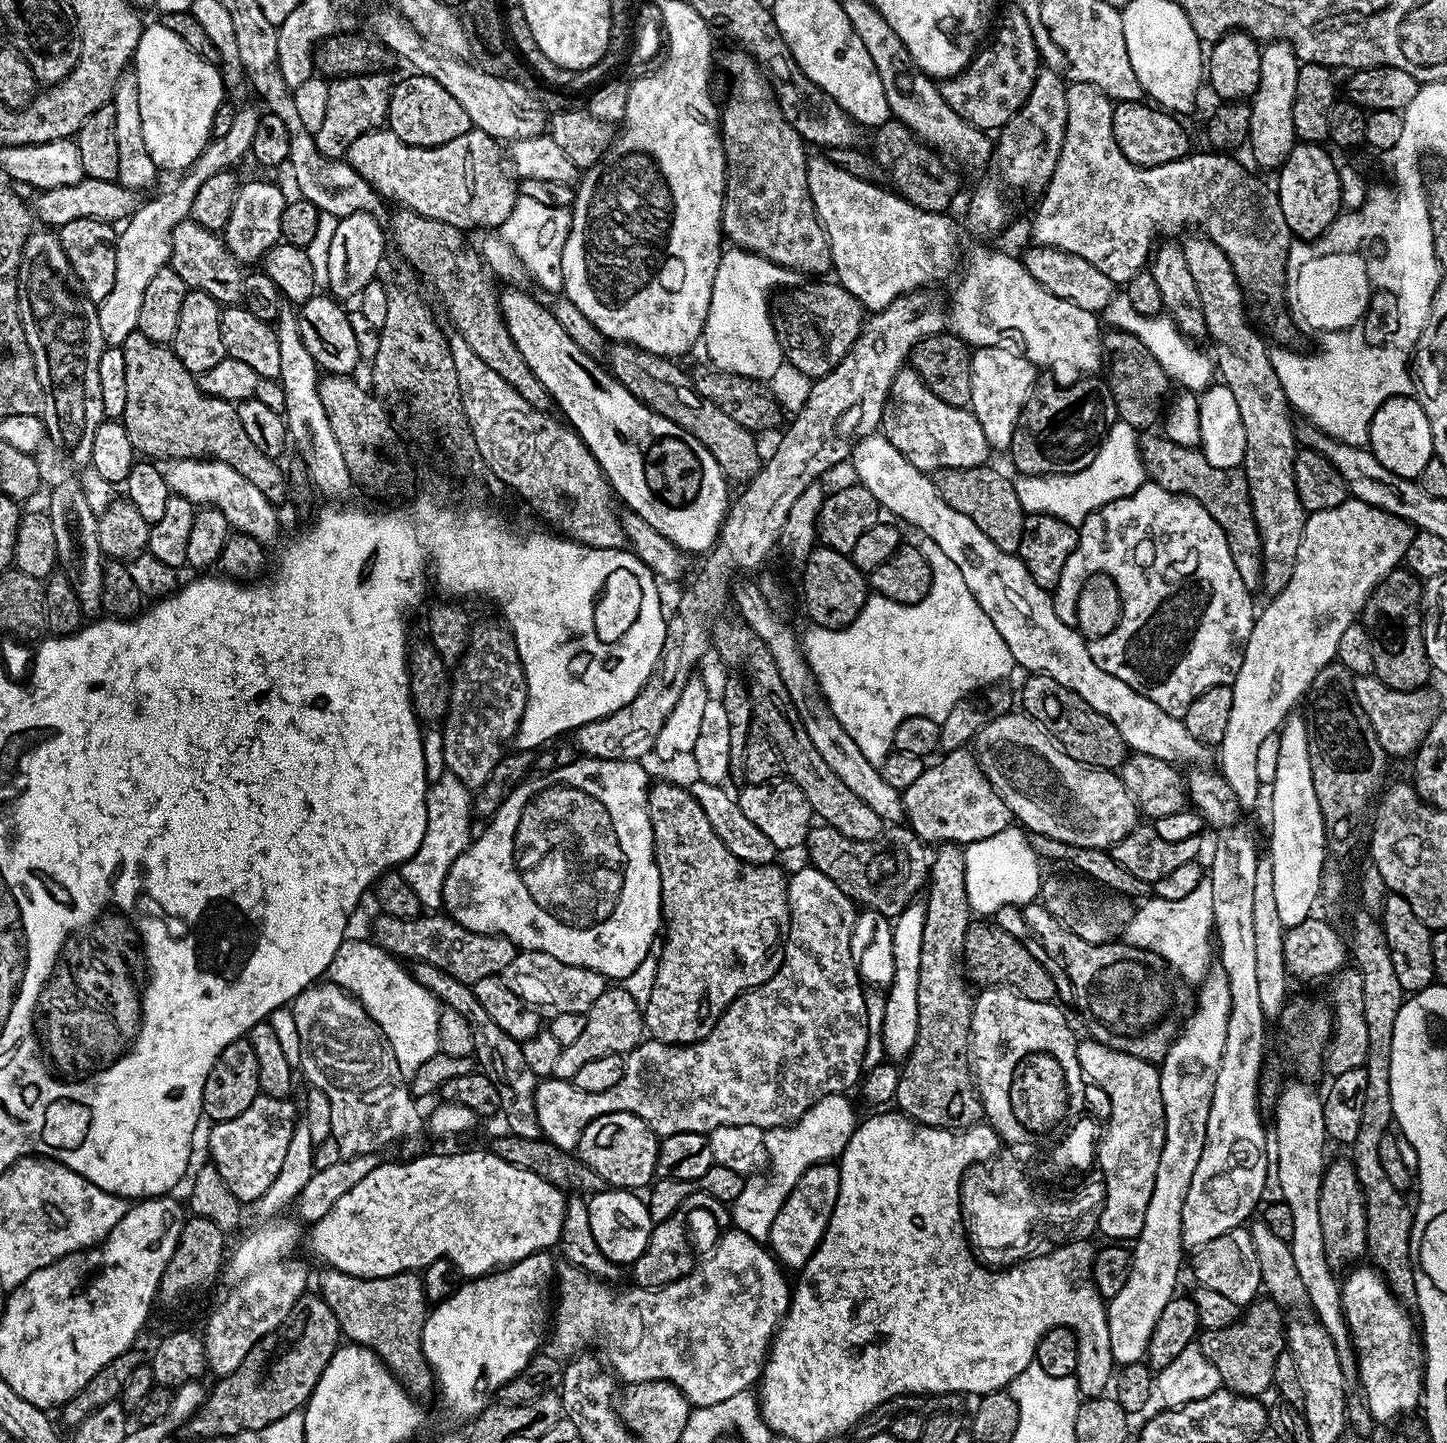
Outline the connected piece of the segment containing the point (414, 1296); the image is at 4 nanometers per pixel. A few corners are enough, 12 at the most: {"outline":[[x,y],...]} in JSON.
{"outline":[[415,1271],[314,1276],[341,1333],[409,1393],[433,1391]]}

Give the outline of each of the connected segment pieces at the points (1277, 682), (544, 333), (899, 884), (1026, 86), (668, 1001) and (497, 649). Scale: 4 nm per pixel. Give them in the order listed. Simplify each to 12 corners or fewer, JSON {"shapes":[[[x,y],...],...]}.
{"shapes":[[[1355,498],[1304,521],[1255,617],[1218,745],[1241,809],[1256,762],[1401,567],[1412,525]],[[519,287],[500,309],[615,499],[707,553],[730,484]],[[827,826],[811,867],[857,905],[898,917],[930,878],[925,841],[901,826],[858,841]],[[1018,10],[942,98],[975,128],[999,130],[1042,68]],[[648,790],[666,927],[644,1027],[696,1044],[784,962],[788,882]],[[471,629],[442,721],[445,766],[479,790],[528,701],[512,633]]]}

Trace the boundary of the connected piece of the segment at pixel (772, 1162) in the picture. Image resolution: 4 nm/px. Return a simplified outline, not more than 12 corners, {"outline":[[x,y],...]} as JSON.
{"outline":[[824,1096],[765,1131],[768,1176],[731,1203],[737,1231],[767,1243],[810,1166],[843,1154],[858,1126],[848,1098]]}

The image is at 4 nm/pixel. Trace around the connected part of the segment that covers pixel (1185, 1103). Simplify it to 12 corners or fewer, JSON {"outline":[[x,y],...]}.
{"outline":[[1209,971],[1158,1064],[1164,1141],[1126,1286],[1120,1366],[1147,1357],[1177,1291],[1182,1202],[1206,1146],[1230,982]]}

